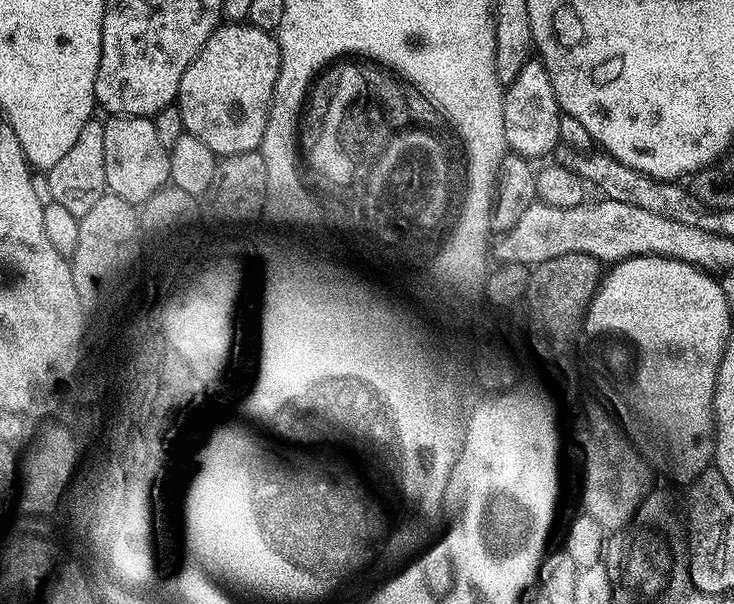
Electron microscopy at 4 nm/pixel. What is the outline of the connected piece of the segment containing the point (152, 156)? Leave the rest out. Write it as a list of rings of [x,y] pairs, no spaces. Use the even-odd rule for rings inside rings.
[[[112,116],[103,121],[102,147],[106,150],[106,188],[111,195],[124,200],[128,206],[143,206],[158,188],[165,187],[170,158],[162,142],[156,140],[154,122],[146,116]]]

